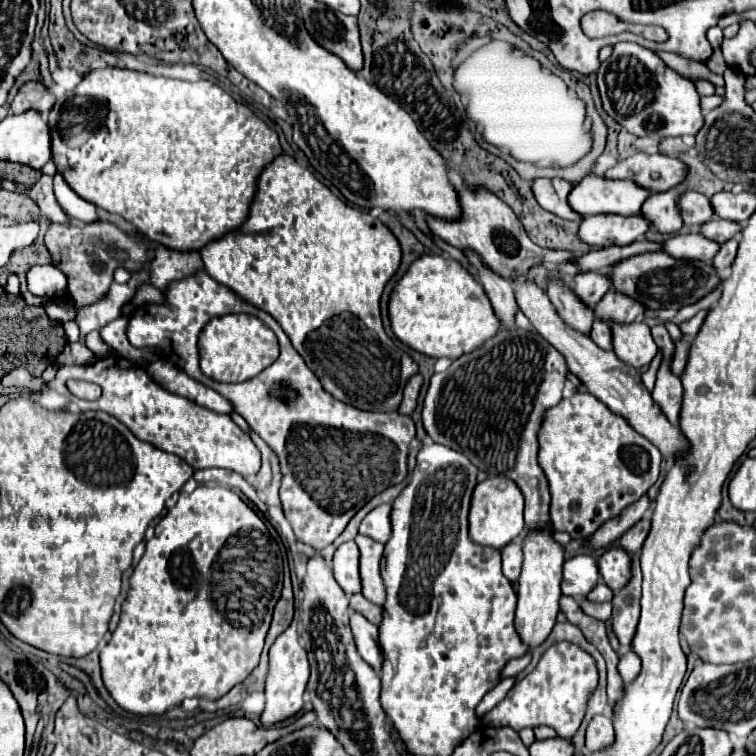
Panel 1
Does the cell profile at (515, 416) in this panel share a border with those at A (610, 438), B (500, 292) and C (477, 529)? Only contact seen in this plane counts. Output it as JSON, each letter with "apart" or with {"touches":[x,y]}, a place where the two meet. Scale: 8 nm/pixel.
{"A":{"touches":[541,464]},"B":{"touches":[506,330]},"C":{"touches":[521,493]}}

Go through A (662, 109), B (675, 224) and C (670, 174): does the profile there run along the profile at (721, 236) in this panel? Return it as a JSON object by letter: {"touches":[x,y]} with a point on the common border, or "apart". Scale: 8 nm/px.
{"A":"apart","B":"apart","C":"apart"}

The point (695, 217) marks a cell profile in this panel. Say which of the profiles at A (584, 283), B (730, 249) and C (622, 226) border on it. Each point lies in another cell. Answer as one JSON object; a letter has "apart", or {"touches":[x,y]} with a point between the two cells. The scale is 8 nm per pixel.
{"A":"apart","B":"apart","C":"apart"}

